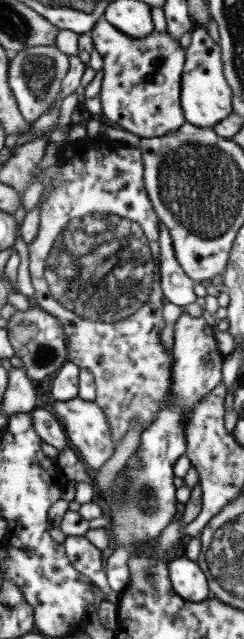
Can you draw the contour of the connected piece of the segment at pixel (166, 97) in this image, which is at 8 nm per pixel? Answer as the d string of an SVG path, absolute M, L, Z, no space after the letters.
M102 17L95 22L89 34L95 51L102 59L102 67L99 70L102 75L98 98L103 117L139 137L161 136L175 131L184 122L179 101L184 50L179 46L177 39L173 39L166 31L154 30L141 39L127 37Z

